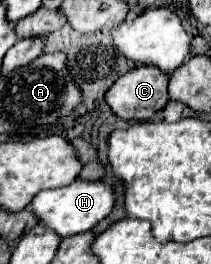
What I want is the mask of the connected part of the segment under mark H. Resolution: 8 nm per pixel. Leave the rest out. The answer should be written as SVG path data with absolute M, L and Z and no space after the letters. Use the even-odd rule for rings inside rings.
M75 180L73 184L39 192L33 198L33 204L29 204L31 212L35 216L39 216L39 220L45 226L53 228L63 238L93 230L103 218L109 216L109 212L113 210L113 206L115 206L115 190L113 190L113 186L109 186L109 184L101 182L101 180L99 182Z

